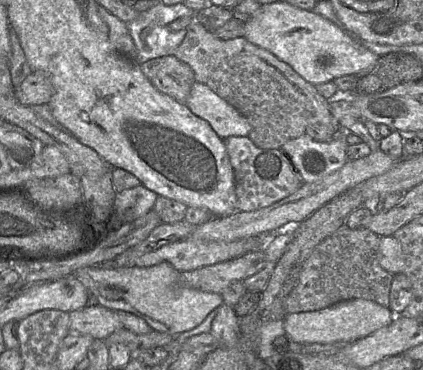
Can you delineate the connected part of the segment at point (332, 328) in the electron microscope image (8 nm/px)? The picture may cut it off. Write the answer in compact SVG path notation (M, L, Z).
M350 299L319 310L288 313L283 322L288 338L302 344L350 343L389 325L394 317L389 307L371 300Z

